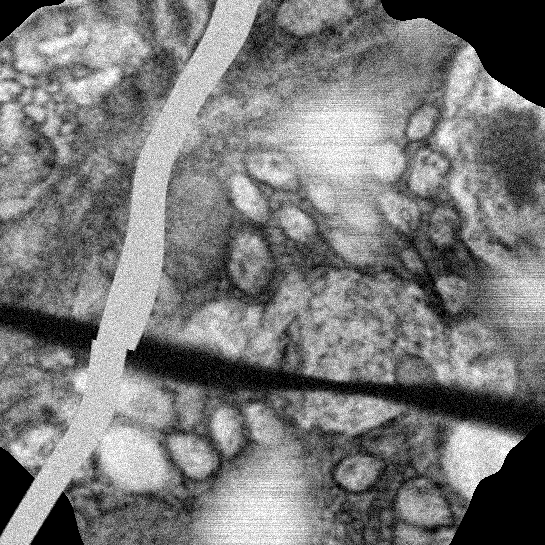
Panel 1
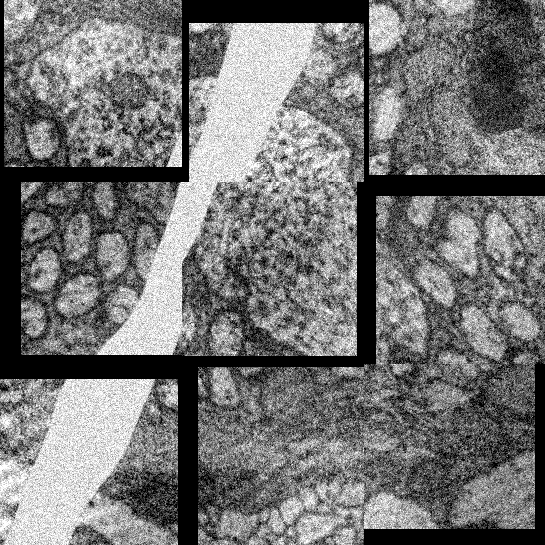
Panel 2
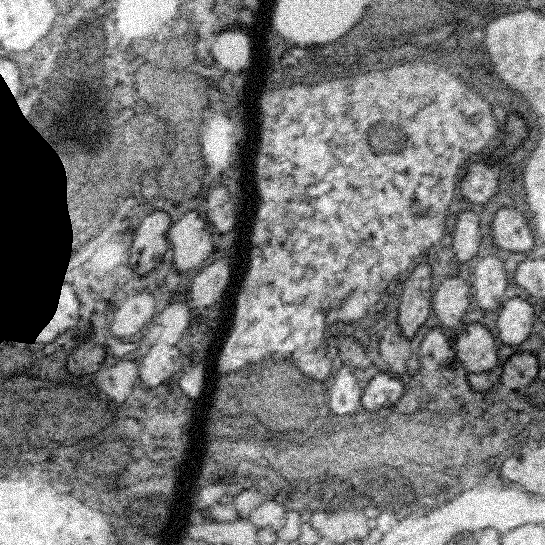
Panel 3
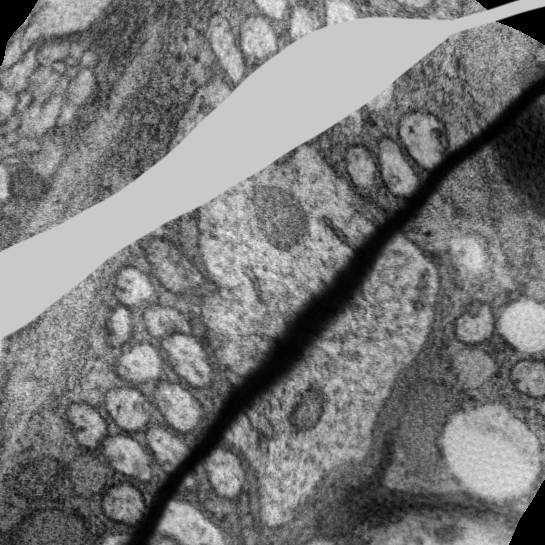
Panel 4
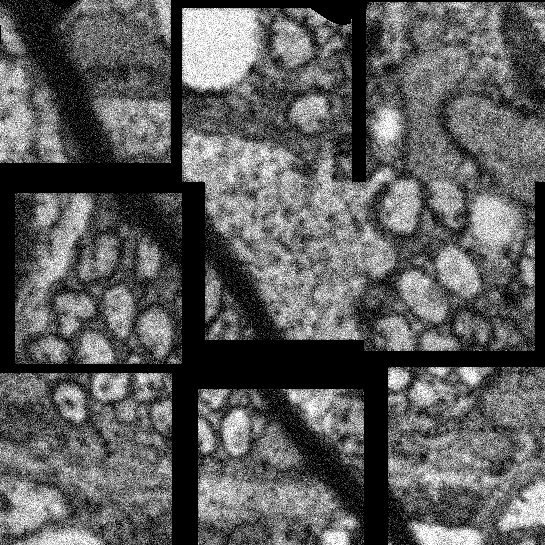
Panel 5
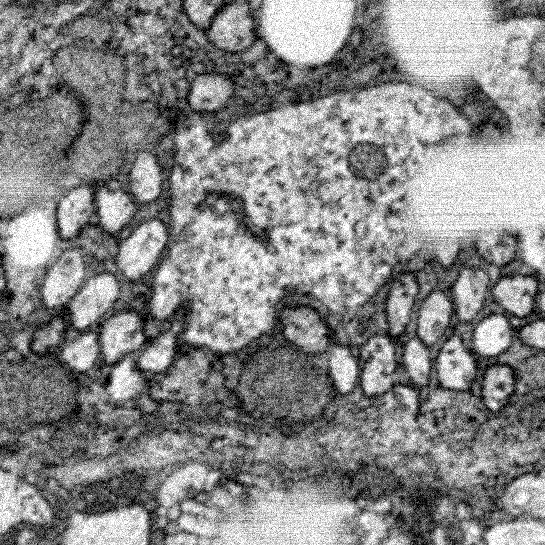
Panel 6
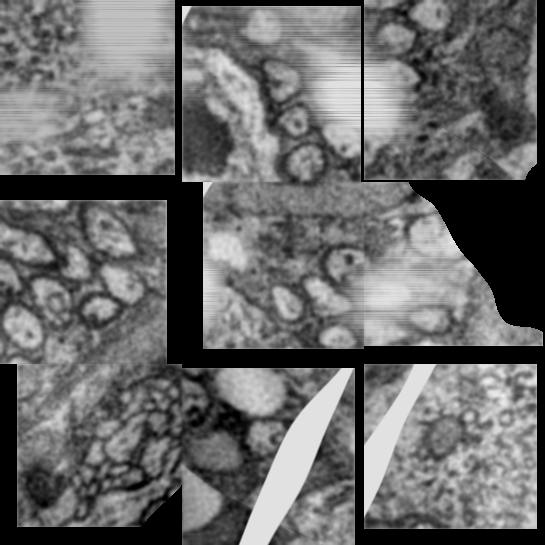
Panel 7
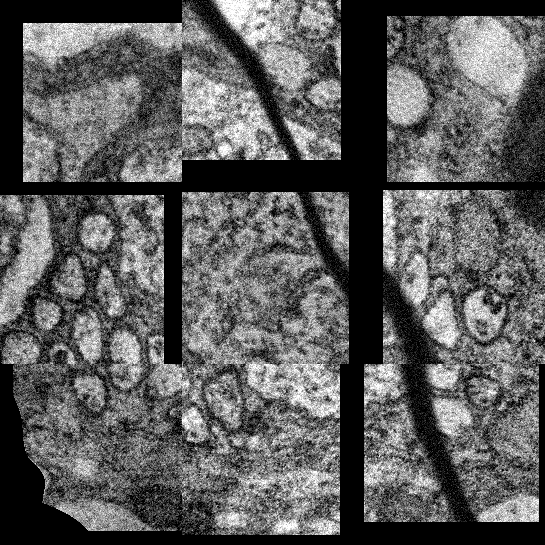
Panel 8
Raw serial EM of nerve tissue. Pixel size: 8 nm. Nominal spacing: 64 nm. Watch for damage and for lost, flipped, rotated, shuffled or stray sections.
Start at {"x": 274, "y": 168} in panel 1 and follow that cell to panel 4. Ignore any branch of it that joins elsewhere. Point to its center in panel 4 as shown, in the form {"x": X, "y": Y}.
{"x": 117, "y": 329}

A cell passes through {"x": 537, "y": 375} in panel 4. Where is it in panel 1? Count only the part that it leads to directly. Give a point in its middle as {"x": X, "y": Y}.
{"x": 419, "y": 503}

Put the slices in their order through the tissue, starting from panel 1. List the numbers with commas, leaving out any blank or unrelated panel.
1, 6, 5, 3, 2, 7, 8, 4

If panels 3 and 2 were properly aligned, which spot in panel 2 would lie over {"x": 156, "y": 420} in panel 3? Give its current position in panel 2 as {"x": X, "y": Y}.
{"x": 430, "y": 388}

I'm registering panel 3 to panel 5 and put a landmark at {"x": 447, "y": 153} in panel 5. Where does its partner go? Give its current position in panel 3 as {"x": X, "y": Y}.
{"x": 167, "y": 173}

